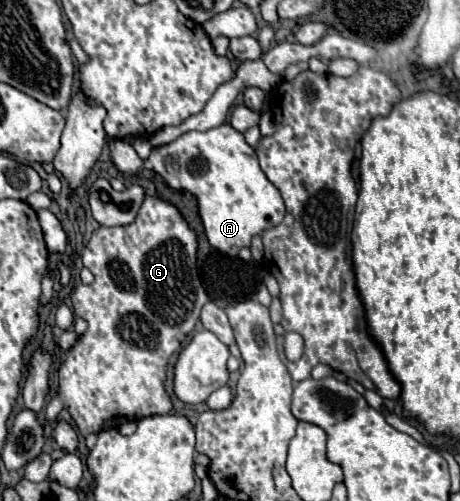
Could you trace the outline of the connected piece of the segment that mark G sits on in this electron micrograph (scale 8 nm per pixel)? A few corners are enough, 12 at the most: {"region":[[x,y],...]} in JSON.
{"region":[[148,196],[102,226],[72,294],[88,330],[48,421],[168,414],[168,360],[208,294],[196,232]]}

